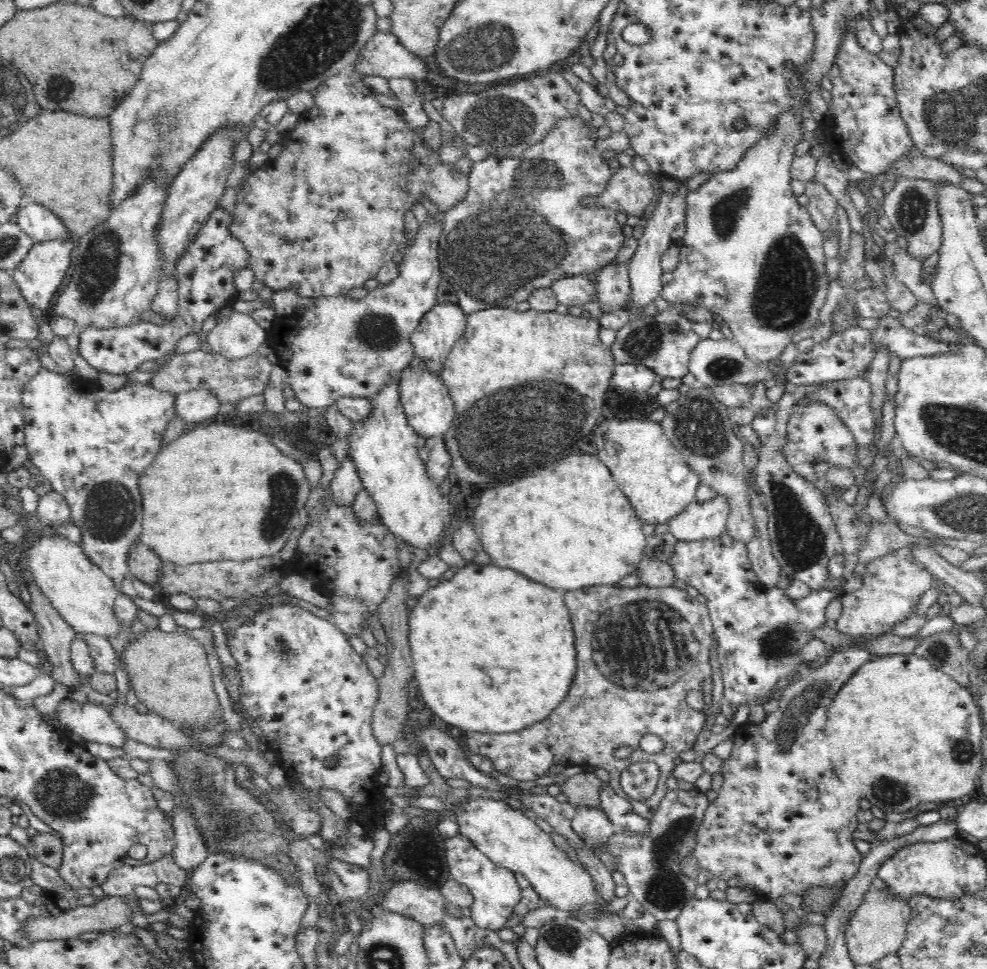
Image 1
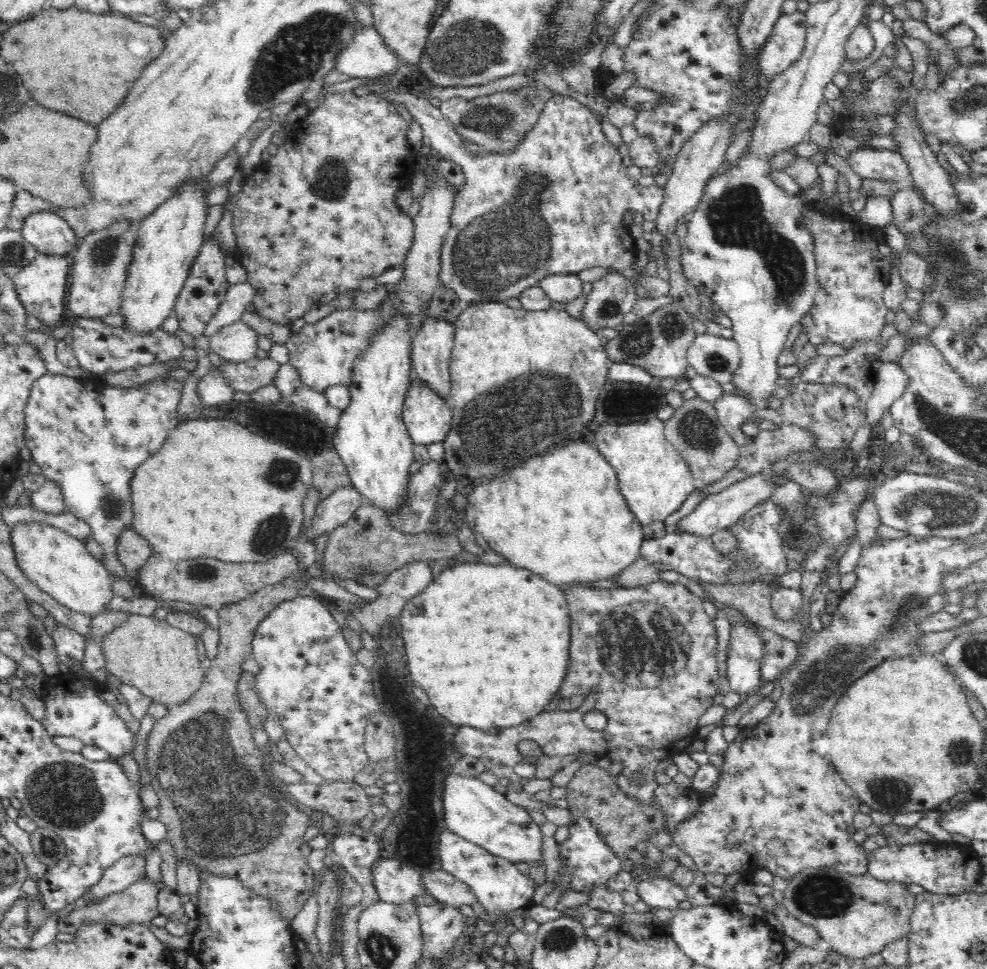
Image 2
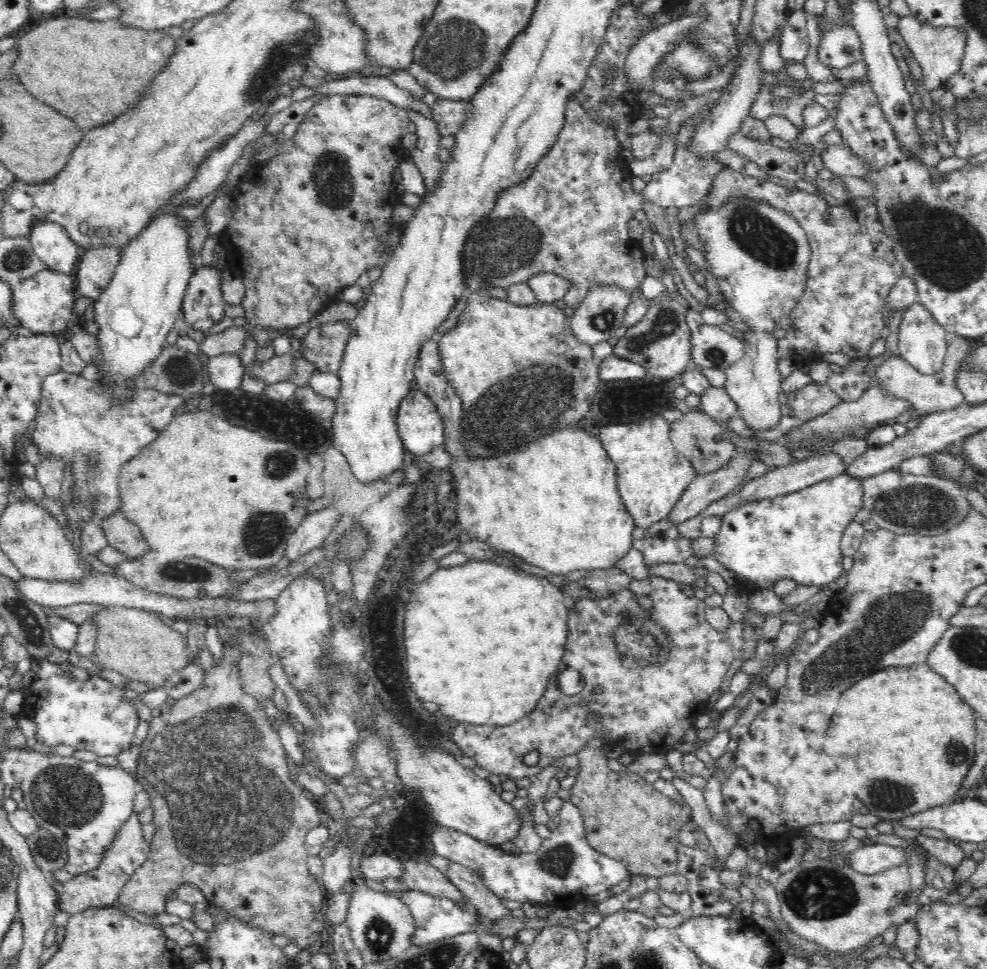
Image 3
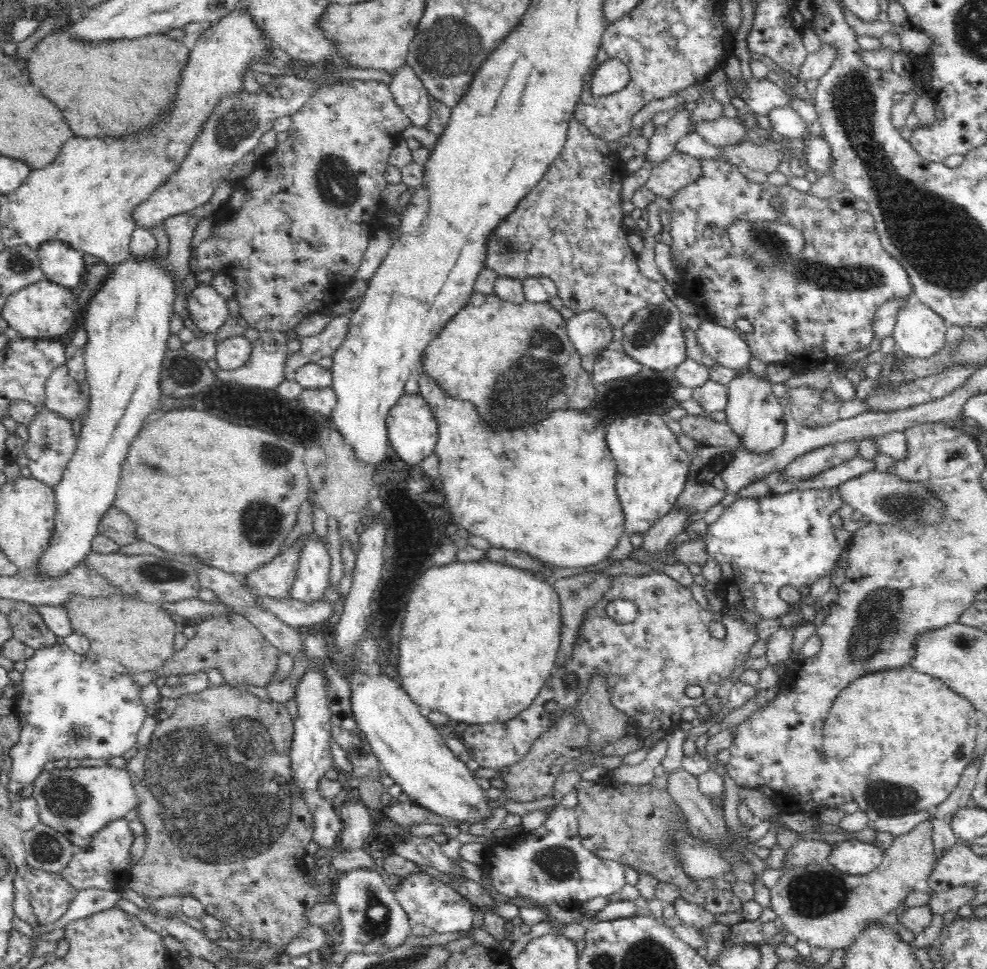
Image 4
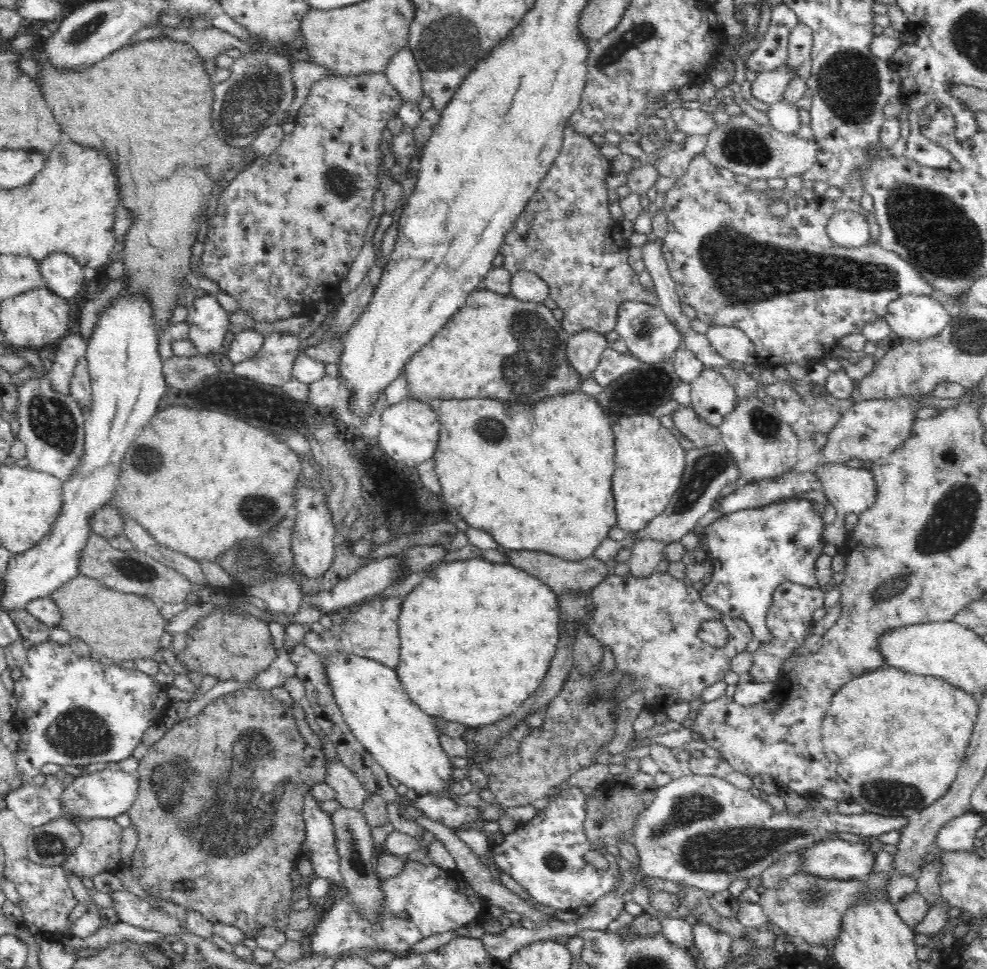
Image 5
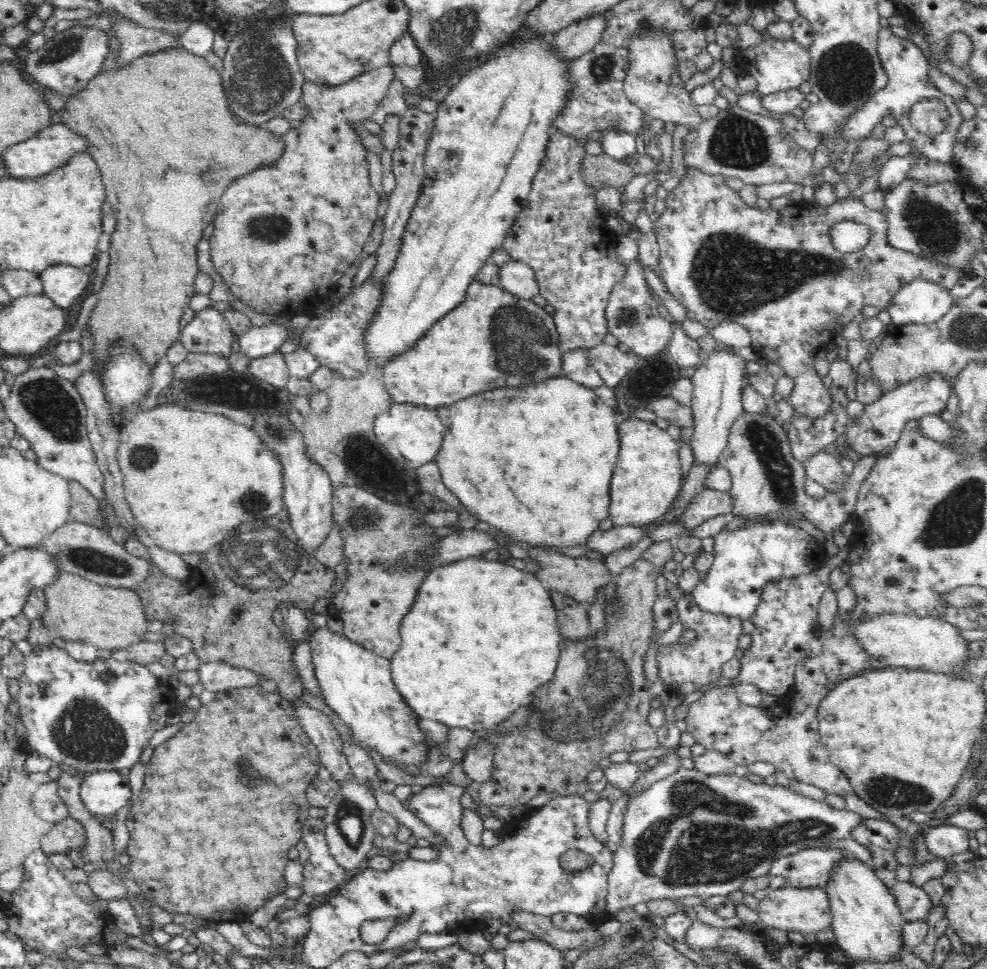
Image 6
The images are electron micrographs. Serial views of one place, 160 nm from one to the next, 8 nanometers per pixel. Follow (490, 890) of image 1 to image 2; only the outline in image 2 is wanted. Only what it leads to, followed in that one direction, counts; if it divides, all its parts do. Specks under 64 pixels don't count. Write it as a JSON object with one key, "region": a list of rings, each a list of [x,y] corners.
{"region":[[[448,830],[440,834],[438,846],[440,846],[438,855],[442,869],[458,877],[472,889],[491,921],[498,921],[503,912],[527,908],[531,905],[534,892],[540,888],[540,884],[534,882],[530,874],[522,874],[514,862],[491,854],[488,850]]]}

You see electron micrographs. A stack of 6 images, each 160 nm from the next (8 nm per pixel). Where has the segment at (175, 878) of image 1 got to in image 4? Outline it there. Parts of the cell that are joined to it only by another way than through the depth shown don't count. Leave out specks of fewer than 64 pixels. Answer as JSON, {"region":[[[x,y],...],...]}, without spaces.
{"region":[[[125,819],[114,820],[100,828],[94,836],[88,848],[76,849],[68,866],[61,871],[62,877],[72,883],[74,890],[78,892],[83,888],[100,888],[104,890],[118,890],[127,880],[127,874],[131,869],[131,847],[134,842],[129,822]]]}

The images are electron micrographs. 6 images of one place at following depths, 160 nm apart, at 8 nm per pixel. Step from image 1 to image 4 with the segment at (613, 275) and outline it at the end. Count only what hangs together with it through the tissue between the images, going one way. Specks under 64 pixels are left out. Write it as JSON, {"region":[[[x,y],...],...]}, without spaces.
{"region":[[[594,311],[575,314],[567,320],[567,336],[581,357],[602,352],[614,340],[613,329],[606,317]]]}

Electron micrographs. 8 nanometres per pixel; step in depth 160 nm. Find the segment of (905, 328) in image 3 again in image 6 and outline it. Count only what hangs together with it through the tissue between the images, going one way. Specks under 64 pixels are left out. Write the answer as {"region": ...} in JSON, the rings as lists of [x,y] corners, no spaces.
{"region":[[[918,277],[902,286],[887,310],[892,317],[892,328],[904,324],[932,324],[946,316],[954,302],[949,288]]]}

